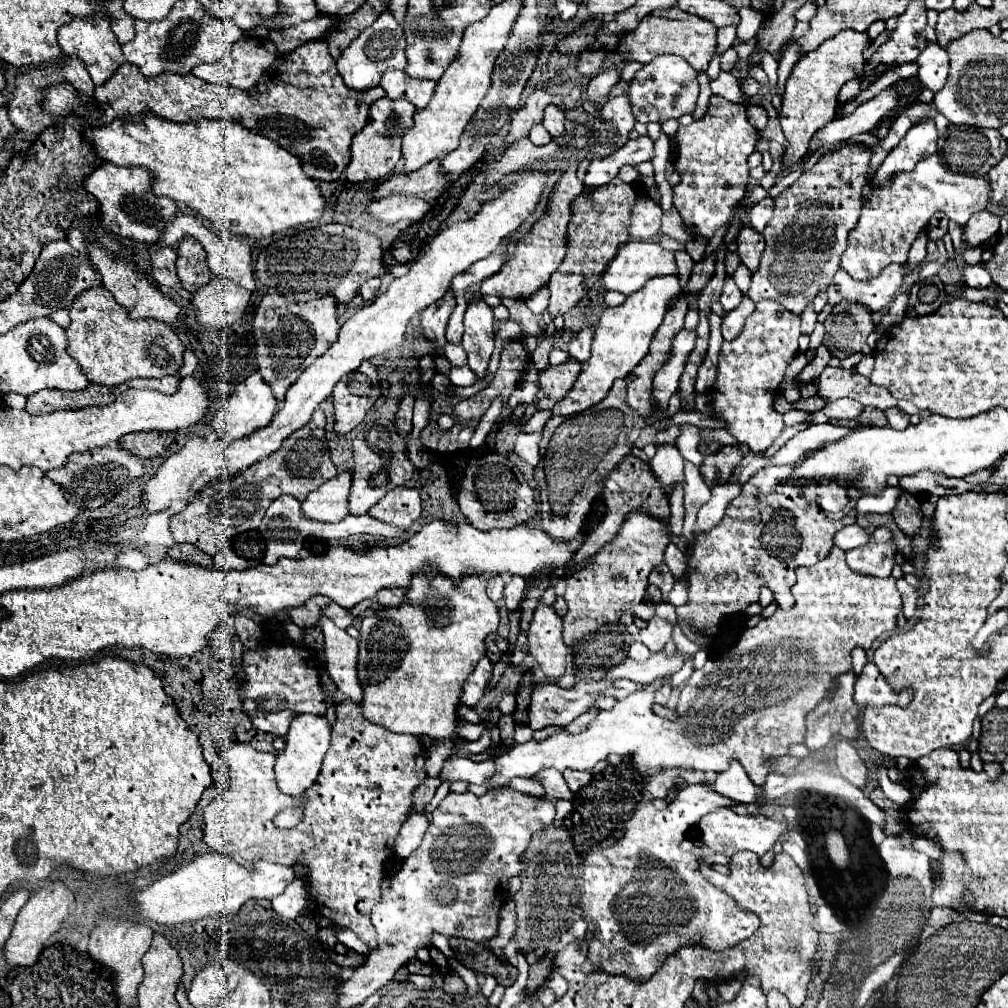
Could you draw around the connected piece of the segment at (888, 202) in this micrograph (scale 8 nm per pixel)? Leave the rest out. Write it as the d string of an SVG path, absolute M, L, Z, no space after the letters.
M932 155L930 159L922 159L912 173L894 175L884 187L876 183L868 183L868 187L870 191L864 197L864 211L860 213L856 227L850 231L848 247L840 259L840 267L856 281L880 275L890 263L906 263L914 239L928 227L934 213L942 211L950 221L964 227L972 213L986 209L990 179L952 173L940 163L938 155Z

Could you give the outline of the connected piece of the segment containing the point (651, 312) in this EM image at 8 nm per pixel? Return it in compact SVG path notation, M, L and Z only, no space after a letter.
M660 277L660 279L650 279L640 291L632 293L622 305L608 307L602 313L594 331L592 357L588 363L584 363L572 391L560 403L556 403L556 413L576 415L598 405L608 395L614 381L626 377L628 371L632 371L648 355L650 341L654 339L654 333L658 331L666 315L666 305L678 293L680 293L678 277Z

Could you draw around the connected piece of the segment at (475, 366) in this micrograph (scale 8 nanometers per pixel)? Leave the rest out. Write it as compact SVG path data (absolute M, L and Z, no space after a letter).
M474 299L464 315L464 339L462 345L468 353L468 367L482 379L488 371L488 361L494 349L494 317L492 309L482 301Z

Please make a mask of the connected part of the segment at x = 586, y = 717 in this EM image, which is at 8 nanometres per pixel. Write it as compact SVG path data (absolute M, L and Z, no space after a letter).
M590 707L586 713L582 713L580 717L576 717L576 719L574 719L570 725L566 725L566 727L564 727L564 733L572 733L572 735L574 735L574 733L580 733L580 731L584 731L584 729L588 727L588 723L590 723L594 717L596 718L596 714L598 715L600 711L603 710Z

